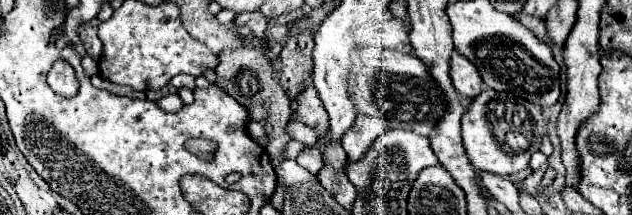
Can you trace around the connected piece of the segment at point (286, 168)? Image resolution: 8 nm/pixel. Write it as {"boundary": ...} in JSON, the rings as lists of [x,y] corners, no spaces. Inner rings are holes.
{"boundary":[[[282,160],[284,164],[278,164],[278,182],[282,184],[296,184],[296,182],[306,182],[306,180],[314,180],[316,176],[312,176],[308,170],[300,168],[296,160]]]}

